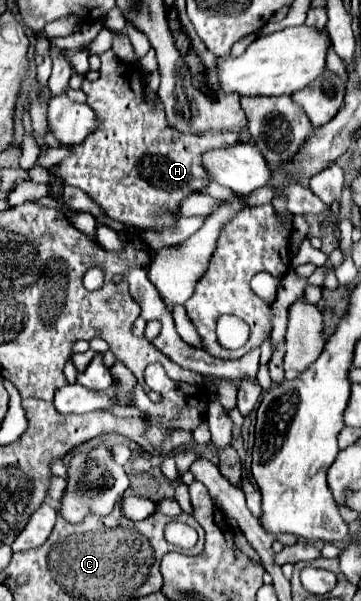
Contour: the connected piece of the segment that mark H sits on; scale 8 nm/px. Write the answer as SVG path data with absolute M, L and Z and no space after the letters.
M105 50L99 54L101 58L101 78L97 82L83 82L81 90L87 94L87 104L97 114L99 126L93 134L89 134L83 144L71 148L71 156L61 162L61 176L71 186L81 188L95 204L103 208L103 212L111 218L121 222L125 228L135 230L157 230L157 228L169 228L177 222L177 210L181 202L193 194L201 192L209 186L211 180L207 180L207 170L203 170L203 154L215 148L227 148L231 144L251 142L251 134L247 128L241 130L207 130L201 134L181 134L175 132L167 124L167 116L163 112L161 100L147 100L147 94L143 90L143 74L135 66L123 64L113 50Z

